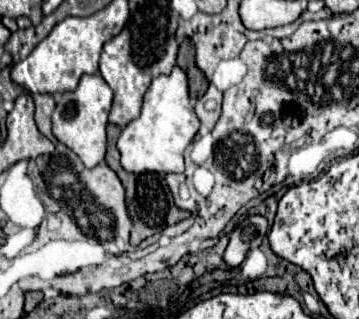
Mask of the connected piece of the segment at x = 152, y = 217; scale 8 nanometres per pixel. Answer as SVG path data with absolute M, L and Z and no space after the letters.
M114 124L108 126L106 164L118 174L118 178L120 178L124 190L126 190L126 206L128 206L128 212L130 212L130 218L132 218L132 224L134 224L132 234L130 234L130 244L138 246L144 238L148 238L148 236L152 236L152 234L158 234L158 232L162 232L166 226L172 226L172 224L176 224L176 222L188 218L190 212L180 210L180 208L174 204L174 196L172 196L172 192L170 192L166 180L164 180L164 190L162 190L162 180L160 180L158 174L150 174L150 172L148 172L148 174L144 174L144 176L140 178L140 176L136 176L136 174L126 172L126 170L120 166L120 154L118 154L118 150L116 150L116 140L118 140L118 136L120 136L120 132L122 132L120 126L114 126Z

